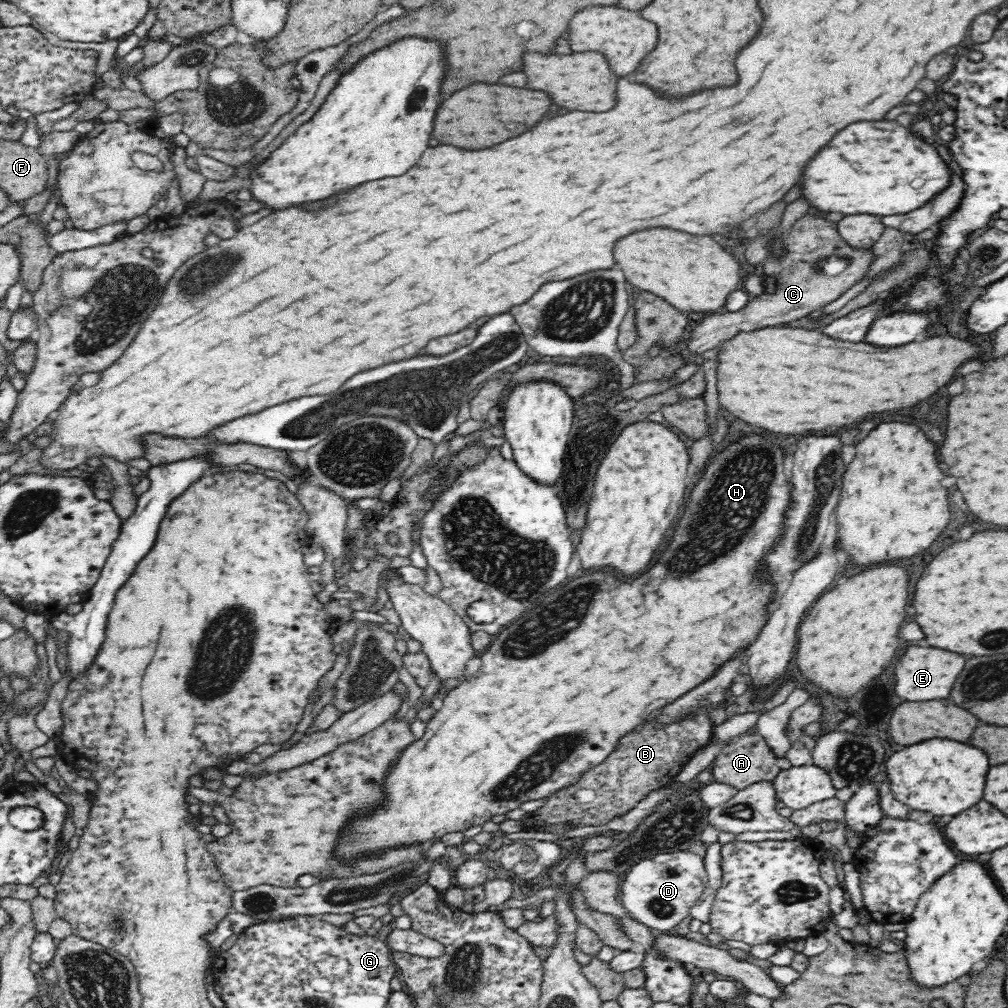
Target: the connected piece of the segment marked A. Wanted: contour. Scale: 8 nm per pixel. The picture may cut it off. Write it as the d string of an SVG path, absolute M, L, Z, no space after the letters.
M748 727L744 733L727 740L715 756L710 766L710 771L714 776L712 782L729 784L740 790L750 786L753 782L774 780L775 776L781 771L776 765L776 759L777 756L773 753L766 739L754 727Z

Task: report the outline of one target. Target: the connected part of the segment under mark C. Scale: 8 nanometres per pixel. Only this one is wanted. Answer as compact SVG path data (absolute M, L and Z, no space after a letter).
M824 214L802 216L794 222L792 232L786 240L790 254L782 262L768 262L762 268L763 292L750 296L738 312L711 312L692 327L686 352L701 355L706 350L719 347L722 341L738 332L748 332L764 327L787 326L794 320L804 318L814 310L822 310L830 302L838 300L844 292L864 280L874 264L874 246L856 247L840 235L836 222L824 218Z

